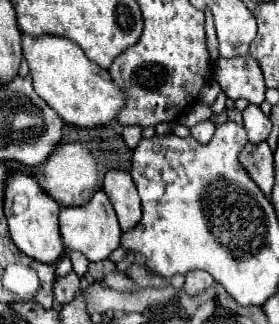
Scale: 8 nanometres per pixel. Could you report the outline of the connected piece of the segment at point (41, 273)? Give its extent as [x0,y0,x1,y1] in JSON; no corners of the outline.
[36,263,56,291]

